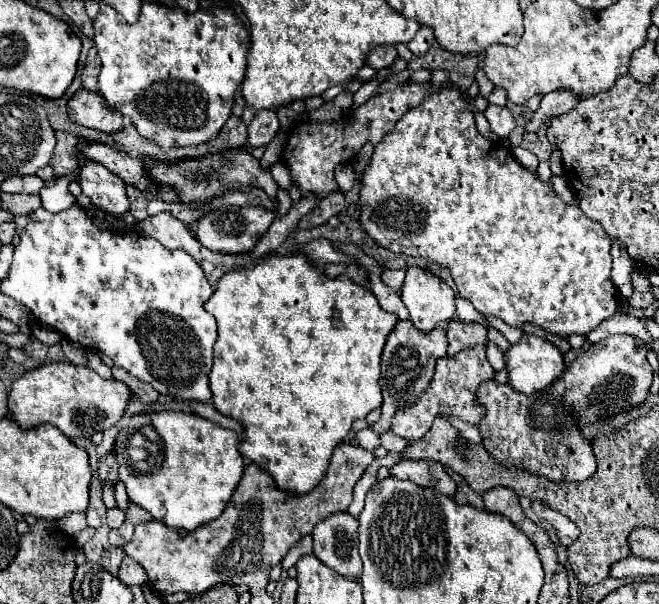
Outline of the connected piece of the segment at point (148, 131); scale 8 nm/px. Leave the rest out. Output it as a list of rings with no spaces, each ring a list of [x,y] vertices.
[[[100,2],[100,12],[94,20],[94,44],[102,60],[98,92],[106,104],[122,112],[140,136],[154,140],[162,148],[172,148],[208,142],[218,136],[232,114],[234,94],[244,82],[250,36],[232,8],[208,8],[190,14],[160,2],[144,2],[138,22],[128,24],[112,6]]]

